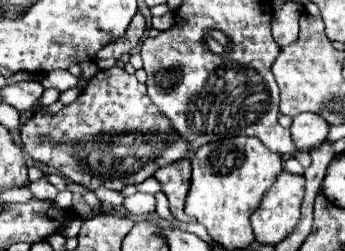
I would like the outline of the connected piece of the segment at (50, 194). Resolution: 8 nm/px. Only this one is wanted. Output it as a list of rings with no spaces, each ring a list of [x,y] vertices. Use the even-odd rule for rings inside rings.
[[[40,178],[38,182],[26,184],[26,188],[30,188],[32,194],[40,200],[54,200],[56,198],[56,188],[48,182],[48,178]]]

